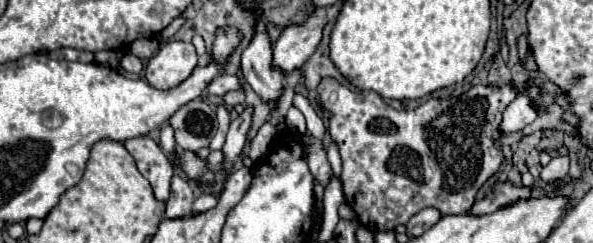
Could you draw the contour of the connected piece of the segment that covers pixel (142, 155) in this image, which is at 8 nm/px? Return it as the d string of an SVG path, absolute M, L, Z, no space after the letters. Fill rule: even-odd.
M147 136L127 140L125 148L135 158L139 172L149 180L155 198L165 202L169 198L169 186L171 186L171 178L173 178L173 164L171 164L171 160Z

